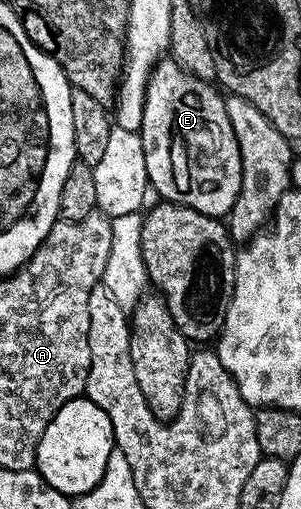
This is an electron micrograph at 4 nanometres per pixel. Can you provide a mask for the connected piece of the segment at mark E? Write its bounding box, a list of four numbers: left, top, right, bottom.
[139,57,243,217]

